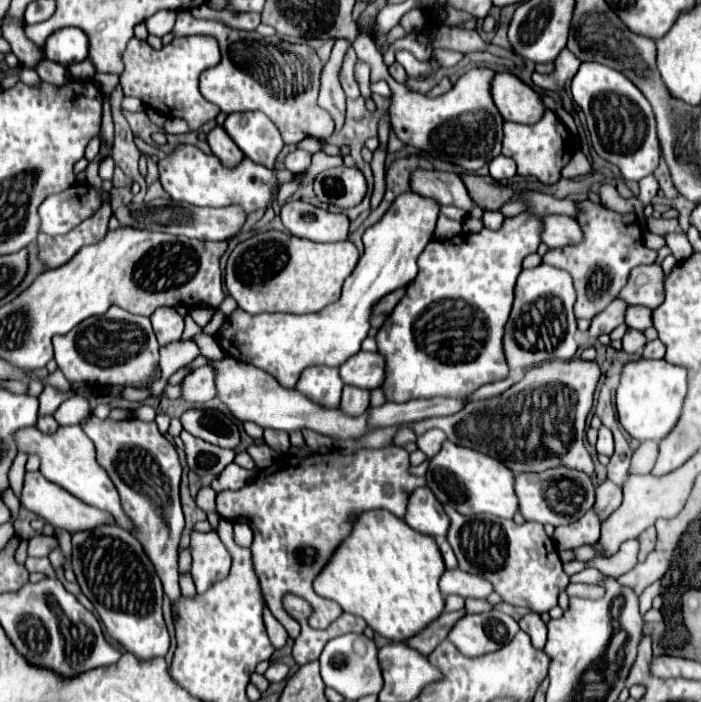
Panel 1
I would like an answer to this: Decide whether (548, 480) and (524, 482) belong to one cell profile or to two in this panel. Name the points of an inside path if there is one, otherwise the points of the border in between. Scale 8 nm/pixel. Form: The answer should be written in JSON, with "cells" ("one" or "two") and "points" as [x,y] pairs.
{"cells":"one","points":[[533,488]]}

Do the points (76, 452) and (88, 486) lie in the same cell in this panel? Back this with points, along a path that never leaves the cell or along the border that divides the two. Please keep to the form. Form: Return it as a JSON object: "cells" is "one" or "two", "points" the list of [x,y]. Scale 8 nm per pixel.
{"cells":"one","points":[[79,477]]}

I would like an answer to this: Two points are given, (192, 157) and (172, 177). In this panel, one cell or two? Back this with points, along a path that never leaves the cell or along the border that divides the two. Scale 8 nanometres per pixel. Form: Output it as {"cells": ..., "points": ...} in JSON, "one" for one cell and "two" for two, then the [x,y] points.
{"cells":"one","points":[[180,168]]}

